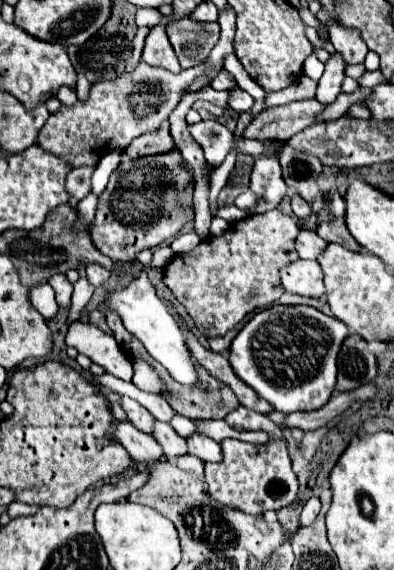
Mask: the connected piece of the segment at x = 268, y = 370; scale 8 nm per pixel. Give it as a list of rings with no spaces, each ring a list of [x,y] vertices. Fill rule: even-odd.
[[[273,305],[255,313],[229,347],[235,375],[275,411],[313,411],[323,407],[335,387],[337,353],[349,329],[335,317],[307,305]]]

